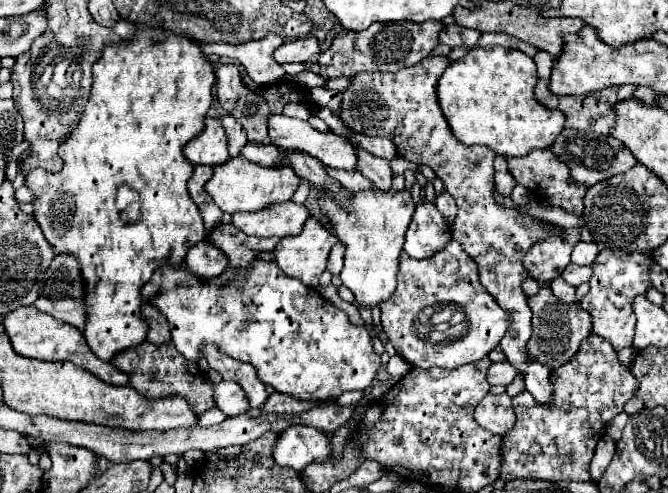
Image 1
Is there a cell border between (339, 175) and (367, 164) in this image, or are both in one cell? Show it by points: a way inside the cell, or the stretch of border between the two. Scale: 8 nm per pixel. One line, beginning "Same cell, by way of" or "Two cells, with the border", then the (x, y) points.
Two cells, with the border (356, 170), (360, 171), (361, 175), (364, 175), (365, 177), (367, 177), (367, 179), (370, 179), (373, 182), (374, 188)

